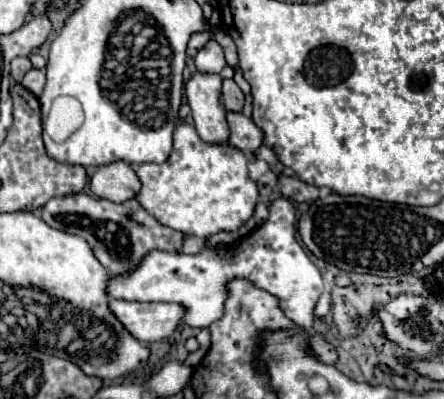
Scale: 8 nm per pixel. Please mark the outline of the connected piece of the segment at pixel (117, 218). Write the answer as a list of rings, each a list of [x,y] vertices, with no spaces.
[[[85,192],[49,200],[41,210],[41,218],[55,230],[63,230],[63,232],[85,238],[87,244],[91,246],[93,254],[97,256],[97,260],[111,274],[129,272],[131,268],[135,268],[139,264],[139,260],[147,252],[151,252],[155,248],[165,250],[165,252],[181,252],[181,244],[183,244],[183,236],[185,236],[183,232],[177,232],[173,228],[159,224],[153,216],[149,216],[149,212],[145,212],[145,208],[141,208],[141,204],[137,200],[127,200],[127,202],[115,204],[115,202],[97,198],[97,196],[85,194]]]

